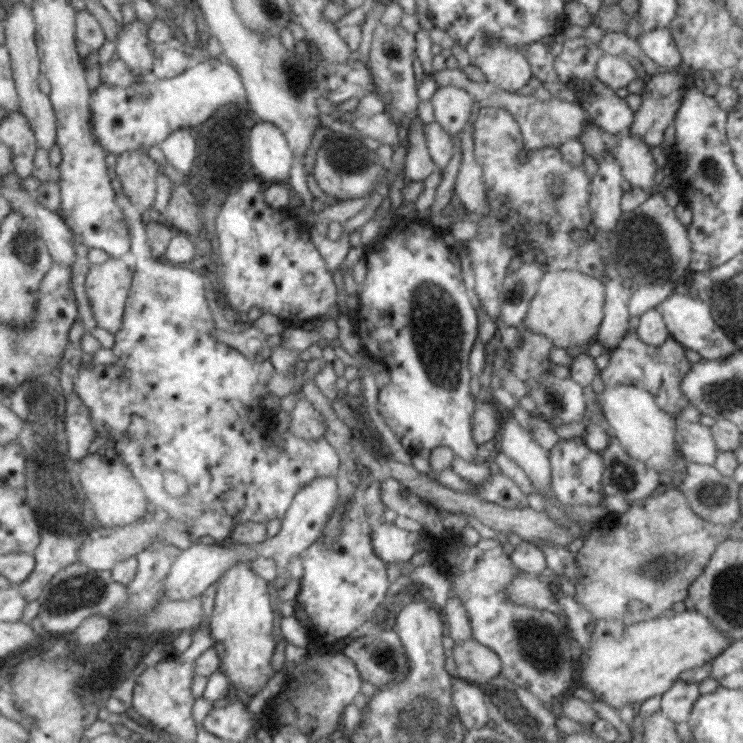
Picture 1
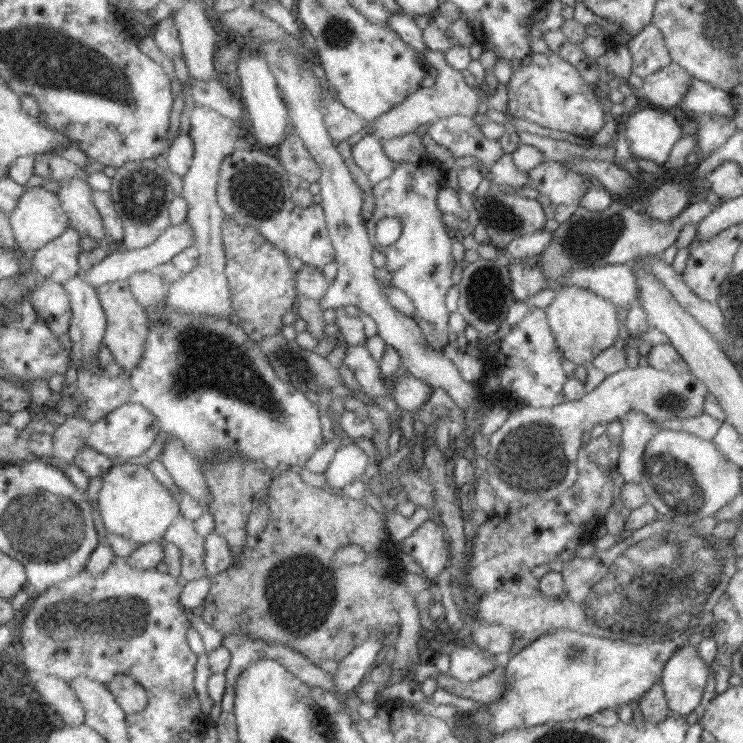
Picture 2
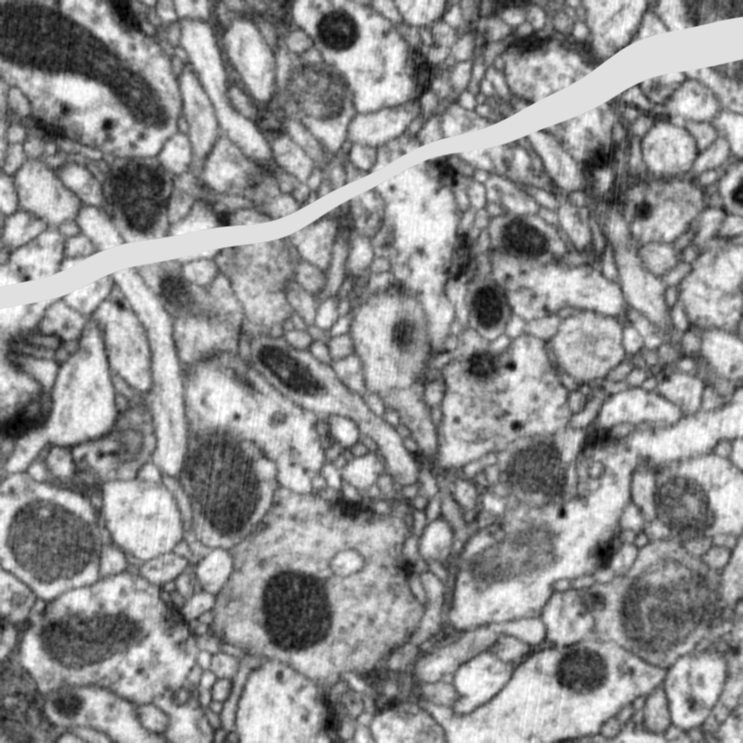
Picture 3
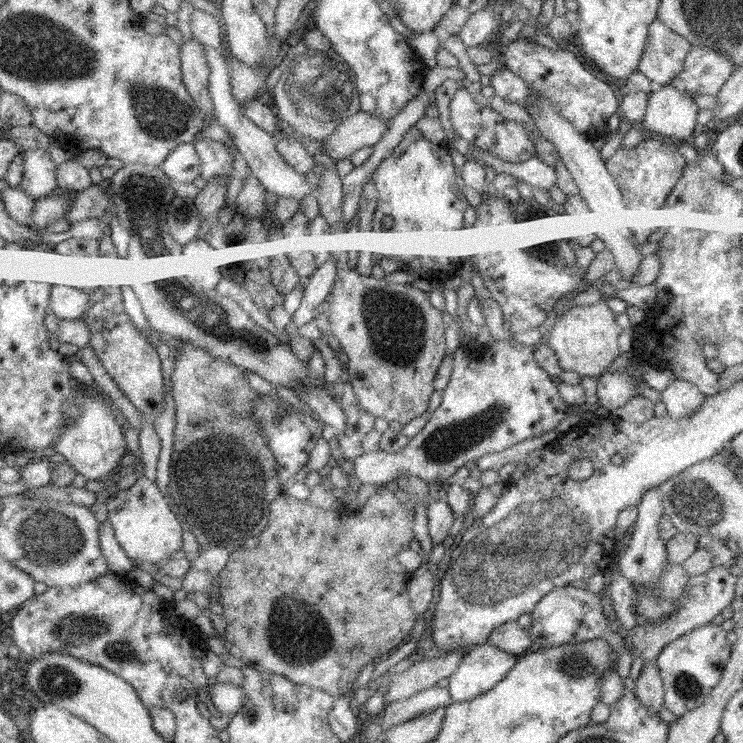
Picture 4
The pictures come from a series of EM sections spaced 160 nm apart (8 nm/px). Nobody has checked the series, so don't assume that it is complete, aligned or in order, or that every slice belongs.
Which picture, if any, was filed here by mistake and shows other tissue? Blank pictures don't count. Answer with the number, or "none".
none

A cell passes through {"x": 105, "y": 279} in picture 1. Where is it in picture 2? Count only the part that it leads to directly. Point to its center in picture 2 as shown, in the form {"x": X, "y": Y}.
{"x": 129, "y": 332}

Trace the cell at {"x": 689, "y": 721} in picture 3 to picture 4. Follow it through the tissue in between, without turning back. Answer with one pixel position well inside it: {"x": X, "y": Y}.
{"x": 690, "y": 666}

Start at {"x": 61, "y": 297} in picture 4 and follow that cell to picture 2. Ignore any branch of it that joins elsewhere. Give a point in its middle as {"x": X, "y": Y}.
{"x": 120, "y": 266}

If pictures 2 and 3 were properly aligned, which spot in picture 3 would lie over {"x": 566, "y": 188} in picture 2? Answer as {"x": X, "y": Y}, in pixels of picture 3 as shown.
{"x": 572, "y": 205}

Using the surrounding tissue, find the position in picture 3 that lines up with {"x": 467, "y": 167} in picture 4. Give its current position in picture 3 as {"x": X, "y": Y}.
{"x": 471, "y": 189}

